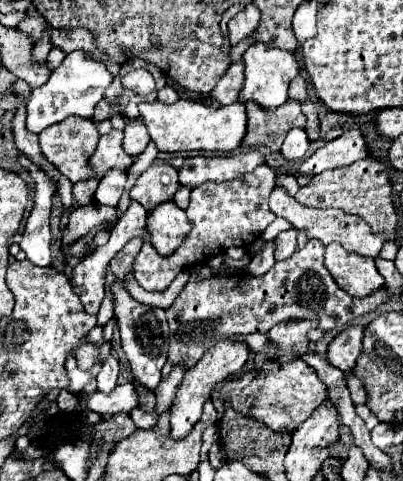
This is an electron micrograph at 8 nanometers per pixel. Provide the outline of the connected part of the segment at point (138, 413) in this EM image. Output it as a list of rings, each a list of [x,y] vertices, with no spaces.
[[[135,407],[129,415],[131,415],[133,423],[137,425],[137,429],[153,429],[157,425],[157,421],[159,421],[159,413],[155,413],[155,411],[147,413],[141,407]]]

